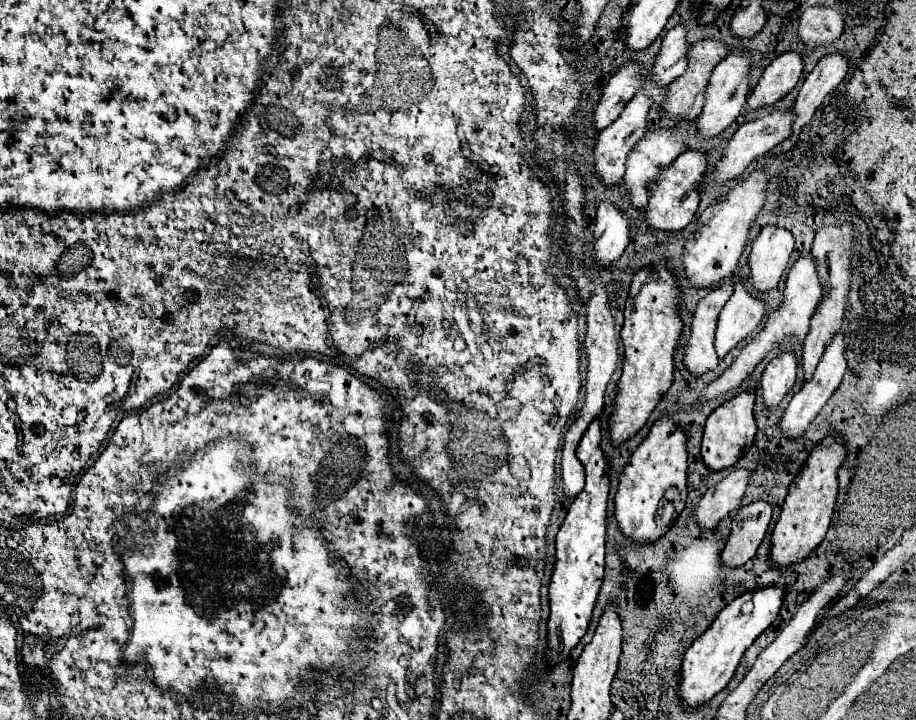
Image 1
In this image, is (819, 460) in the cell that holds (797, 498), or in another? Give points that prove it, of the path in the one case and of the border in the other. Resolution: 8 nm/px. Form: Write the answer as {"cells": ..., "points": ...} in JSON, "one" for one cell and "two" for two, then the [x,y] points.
{"cells":"one","points":[[801,493],[806,481]]}

